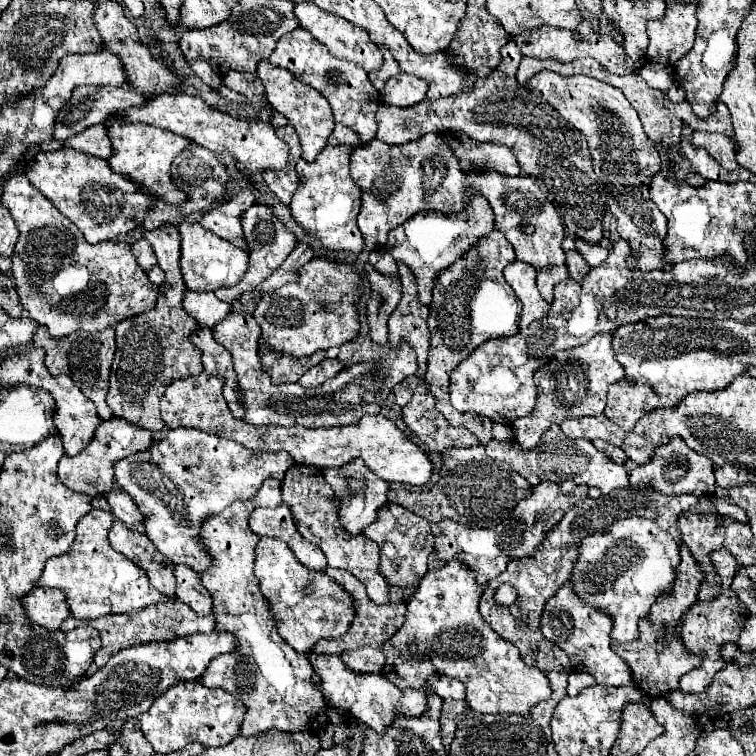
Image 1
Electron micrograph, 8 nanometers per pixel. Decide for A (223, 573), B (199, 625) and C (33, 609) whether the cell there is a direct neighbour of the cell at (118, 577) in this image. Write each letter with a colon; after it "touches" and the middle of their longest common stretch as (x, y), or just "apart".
A: apart
B: touches (131, 611)
C: touches (61, 591)

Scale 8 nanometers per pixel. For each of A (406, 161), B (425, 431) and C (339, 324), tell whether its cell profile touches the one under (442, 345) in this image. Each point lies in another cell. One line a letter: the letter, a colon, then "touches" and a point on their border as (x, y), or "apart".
A: touches (507, 241)
B: touches (449, 422)
C: apart

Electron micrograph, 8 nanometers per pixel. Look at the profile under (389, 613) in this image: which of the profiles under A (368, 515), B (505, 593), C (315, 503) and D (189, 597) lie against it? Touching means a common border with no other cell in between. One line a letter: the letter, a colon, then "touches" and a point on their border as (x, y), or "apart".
A: apart
B: apart
C: touches (378, 603)
D: apart

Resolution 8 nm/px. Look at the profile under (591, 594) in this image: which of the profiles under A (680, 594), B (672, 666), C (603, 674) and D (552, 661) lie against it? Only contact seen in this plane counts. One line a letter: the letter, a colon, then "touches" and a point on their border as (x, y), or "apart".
A: touches (673, 580)
B: touches (637, 631)
C: touches (592, 608)
D: touches (602, 529)

